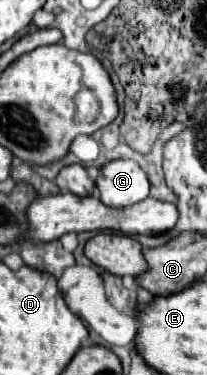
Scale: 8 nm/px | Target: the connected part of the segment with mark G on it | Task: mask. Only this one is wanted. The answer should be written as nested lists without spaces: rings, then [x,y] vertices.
[[[127,159],[109,161],[97,177],[99,199],[109,207],[129,207],[149,197],[149,179],[145,171]]]

